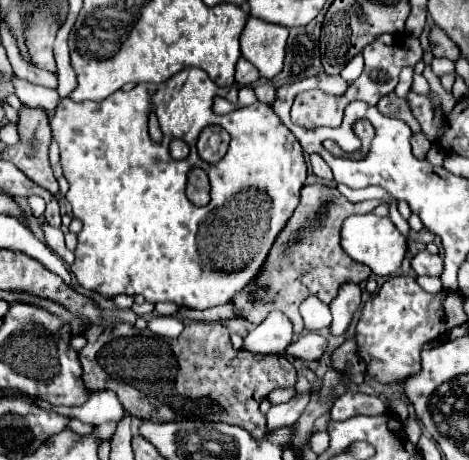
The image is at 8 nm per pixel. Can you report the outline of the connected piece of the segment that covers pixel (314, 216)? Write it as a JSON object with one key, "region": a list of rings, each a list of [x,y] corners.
{"region":[[[326,185],[302,187],[300,205],[288,219],[286,227],[280,231],[258,275],[230,301],[234,307],[234,313],[238,317],[244,317],[252,325],[258,325],[270,311],[282,311],[292,321],[294,333],[300,335],[304,329],[304,321],[298,311],[302,299],[316,295],[318,299],[322,299],[322,303],[330,305],[342,283],[350,281],[350,283],[360,285],[370,277],[372,271],[366,265],[352,261],[342,251],[340,227],[346,217],[356,215],[356,213],[370,213],[382,203],[388,205],[390,201],[374,199],[374,201],[350,203],[334,187],[326,187]]]}

